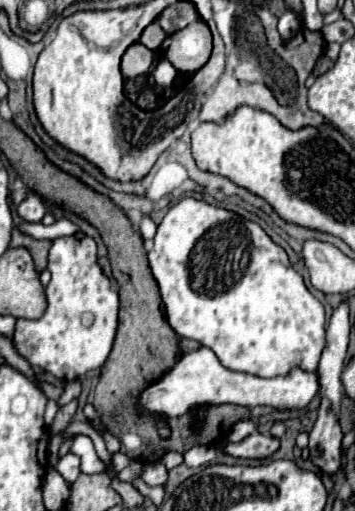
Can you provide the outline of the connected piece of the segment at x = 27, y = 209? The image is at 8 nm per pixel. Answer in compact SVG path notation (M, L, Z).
M27 190L25 200L17 206L17 214L25 222L41 222L41 218L45 216L45 204L43 204L43 200L37 194Z

